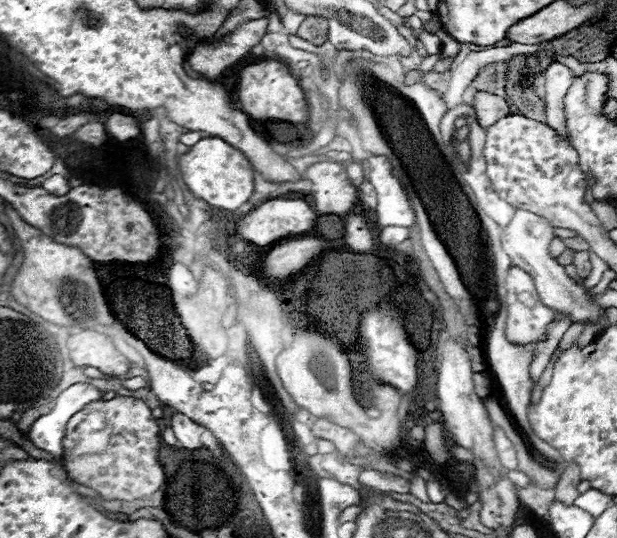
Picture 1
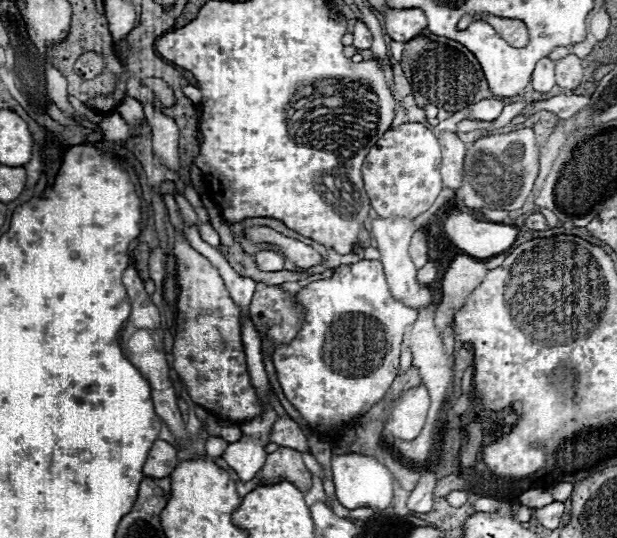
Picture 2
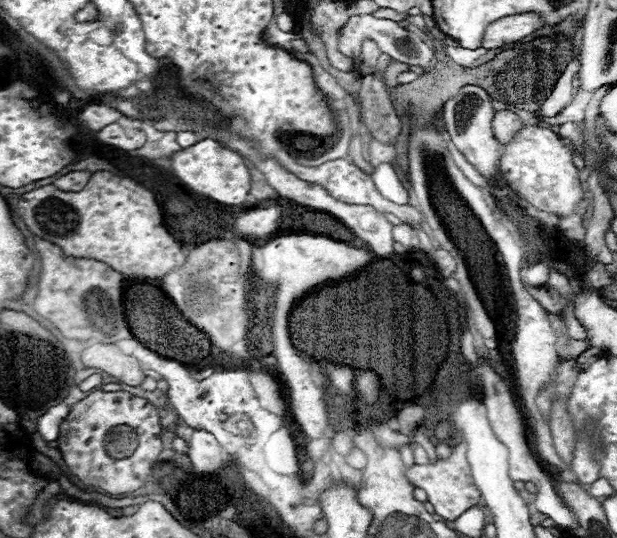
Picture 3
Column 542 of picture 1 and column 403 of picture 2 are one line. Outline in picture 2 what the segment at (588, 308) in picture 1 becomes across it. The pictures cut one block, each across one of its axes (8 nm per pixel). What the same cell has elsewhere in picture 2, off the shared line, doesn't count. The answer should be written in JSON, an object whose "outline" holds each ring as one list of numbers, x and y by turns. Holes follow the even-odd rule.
{"outline":[[378,218,378,220,372,222,372,234,374,234,378,250,382,254,382,266,384,266,386,280,388,280,392,296,396,300,404,302,406,306,416,308,416,310,422,310,422,308,430,306,432,304,432,294,424,284,422,286,418,284,418,280,416,280,418,270,416,270,416,266,412,264,412,260,408,256,410,238,414,234,414,222,406,220,406,218]]}

